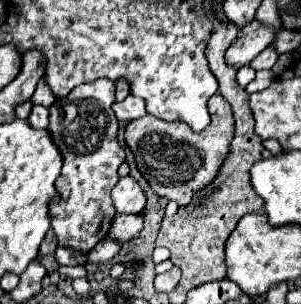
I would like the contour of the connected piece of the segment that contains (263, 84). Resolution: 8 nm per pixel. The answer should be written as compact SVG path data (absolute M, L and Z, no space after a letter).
M264 70L264 72L258 72L256 74L256 78L246 86L246 92L258 92L258 90L264 90L264 88L268 88L270 84L272 84L272 80L274 80L274 74L270 72L270 70Z

